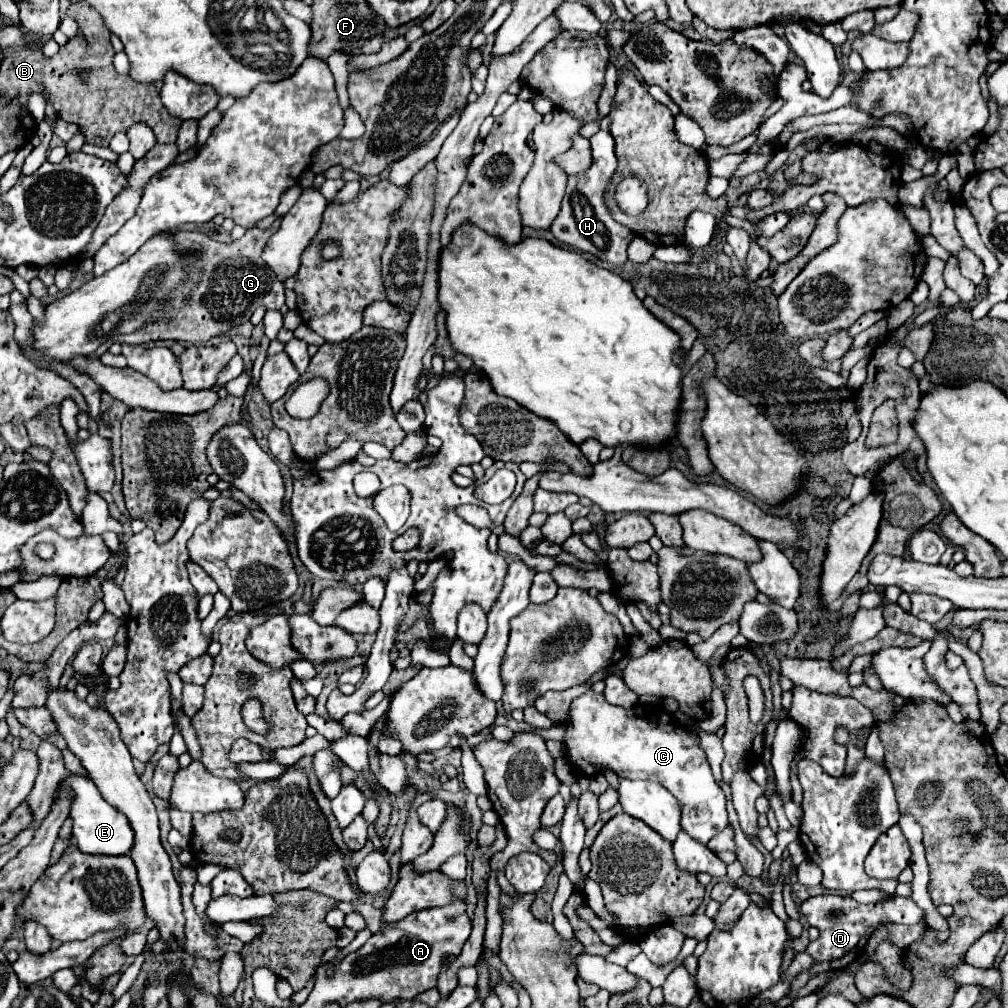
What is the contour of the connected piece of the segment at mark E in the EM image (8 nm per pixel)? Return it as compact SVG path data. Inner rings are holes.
M68 775L60 781L58 791L54 795L54 803L60 801L60 795L64 789L72 791L72 803L70 803L70 819L72 819L72 837L82 853L90 855L124 855L132 849L134 843L134 831L128 823L128 819L118 813L112 805L104 801L104 797L98 793L96 785L80 775Z

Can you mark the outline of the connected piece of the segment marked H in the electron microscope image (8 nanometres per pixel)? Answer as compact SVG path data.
M598 131L596 135L590 137L592 143L592 153L594 153L594 163L588 171L572 175L568 179L566 195L562 199L562 209L558 217L554 219L554 225L550 227L552 235L574 249L588 251L596 255L602 261L608 261L612 265L624 265L626 263L626 247L634 233L626 229L624 225L616 223L610 215L610 209L604 203L604 191L610 185L614 171L616 171L616 155L614 155L614 137L609 131Z

